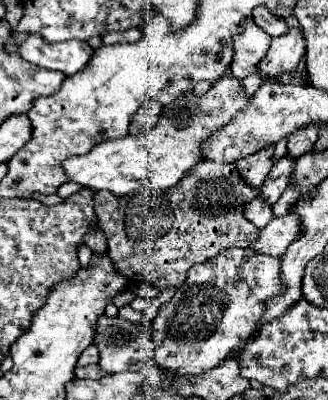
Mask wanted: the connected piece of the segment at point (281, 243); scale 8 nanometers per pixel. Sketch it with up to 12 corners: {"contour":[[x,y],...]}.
{"contour":[[297,216],[273,218],[249,246],[281,256],[299,236]]}

